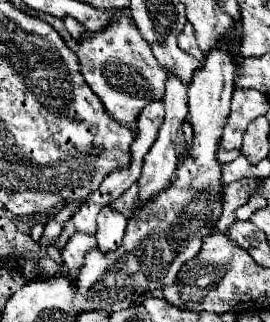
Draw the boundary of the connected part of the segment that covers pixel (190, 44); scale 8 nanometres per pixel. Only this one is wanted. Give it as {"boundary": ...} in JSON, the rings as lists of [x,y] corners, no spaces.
{"boundary":[[[186,23],[184,25],[184,29],[180,31],[180,35],[178,35],[178,45],[180,45],[180,49],[182,51],[186,51],[186,53],[190,53],[190,55],[194,55],[196,59],[204,59],[204,55],[202,55],[202,51],[198,49],[198,45],[196,45],[196,35],[194,35],[194,27],[190,25],[190,23]]]}

